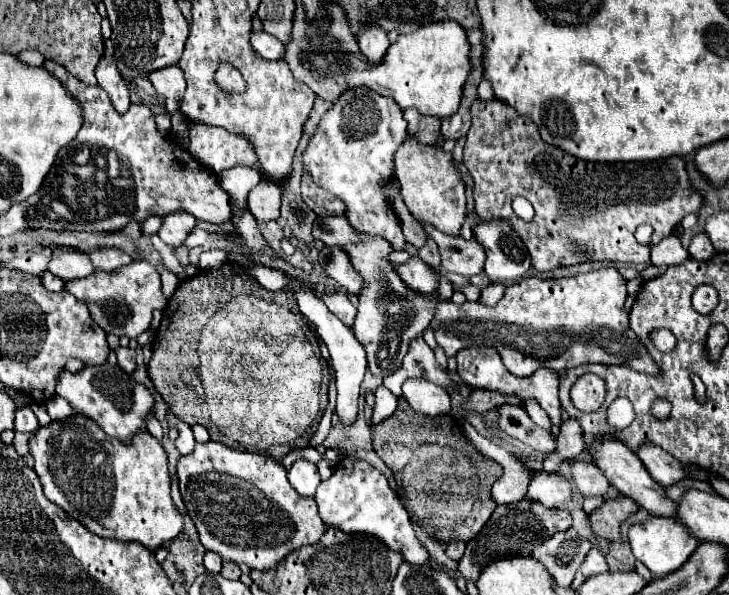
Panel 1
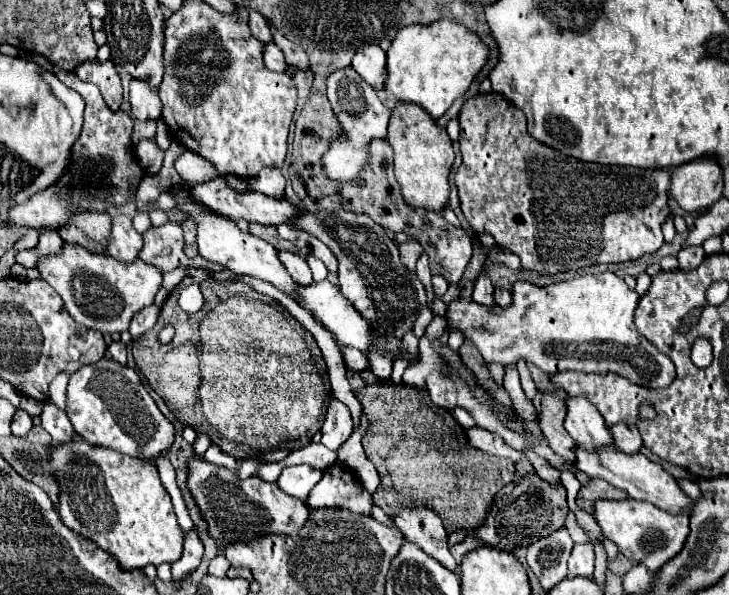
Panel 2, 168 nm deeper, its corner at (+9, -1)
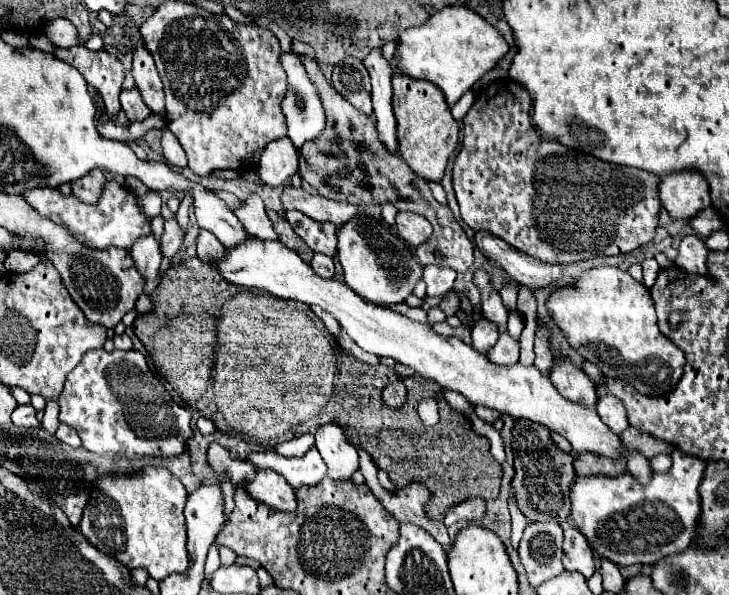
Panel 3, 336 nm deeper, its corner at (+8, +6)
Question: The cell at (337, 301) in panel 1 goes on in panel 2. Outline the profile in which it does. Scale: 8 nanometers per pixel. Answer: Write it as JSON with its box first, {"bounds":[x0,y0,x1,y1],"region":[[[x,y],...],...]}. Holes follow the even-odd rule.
{"bounds":[278,251,314,285],"region":[[[288,251],[278,253],[278,257],[280,257],[280,261],[288,267],[288,273],[292,273],[292,277],[294,277],[300,285],[314,283],[314,281],[312,281],[312,273],[310,273],[310,267],[308,267],[306,259],[302,259],[302,257],[294,255],[294,253],[288,253]]]}

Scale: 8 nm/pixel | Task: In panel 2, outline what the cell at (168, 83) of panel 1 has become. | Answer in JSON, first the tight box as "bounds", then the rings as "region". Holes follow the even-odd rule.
{"bounds":[130,79,162,121],"region":[[[146,79],[130,81],[130,105],[132,115],[140,121],[160,119],[162,115],[162,101],[158,89],[152,89],[152,85]]]}

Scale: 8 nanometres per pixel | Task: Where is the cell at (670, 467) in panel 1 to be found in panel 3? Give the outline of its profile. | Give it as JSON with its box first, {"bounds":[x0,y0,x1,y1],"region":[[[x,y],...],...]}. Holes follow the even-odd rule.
{"bounds":[597,396,629,434],"region":[[[599,396],[599,400],[597,400],[597,414],[601,416],[601,420],[615,434],[621,434],[629,426],[627,414],[625,414],[625,406],[615,396]]]}

